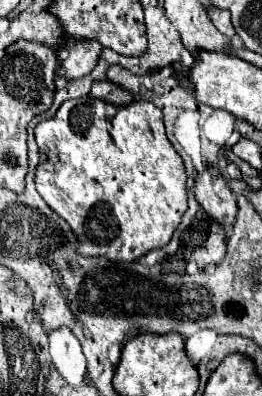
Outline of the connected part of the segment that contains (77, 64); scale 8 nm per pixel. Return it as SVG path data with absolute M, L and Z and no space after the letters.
M82 39L82 41L70 43L66 59L62 63L68 79L80 79L80 77L88 75L88 71L92 71L92 67L96 67L102 49L104 47L100 47L100 43L96 43L96 39Z

